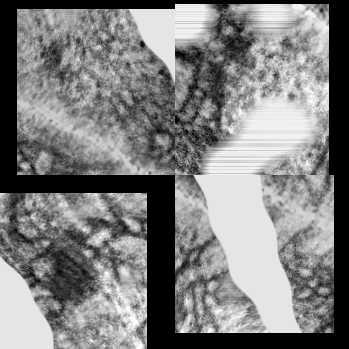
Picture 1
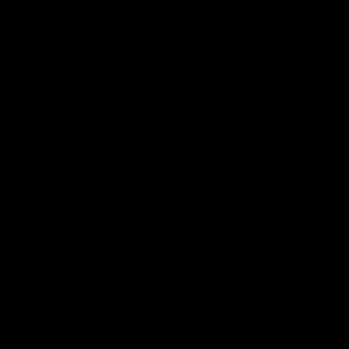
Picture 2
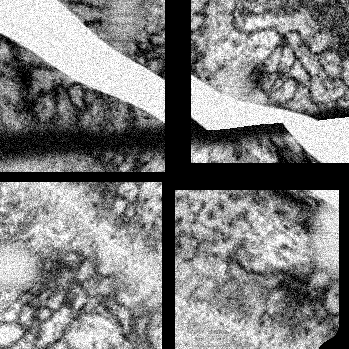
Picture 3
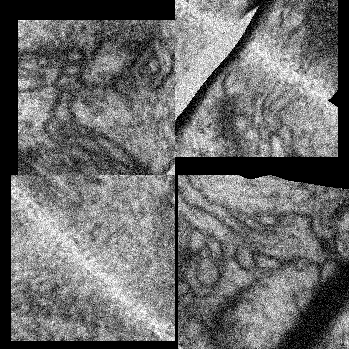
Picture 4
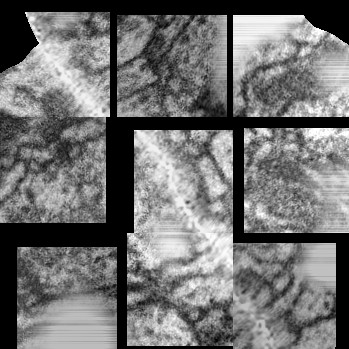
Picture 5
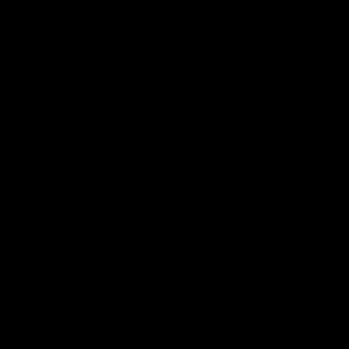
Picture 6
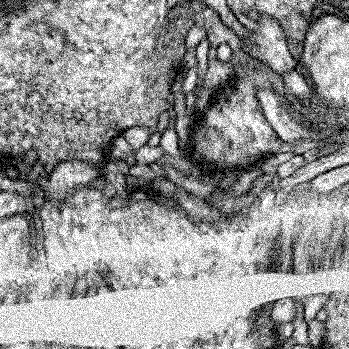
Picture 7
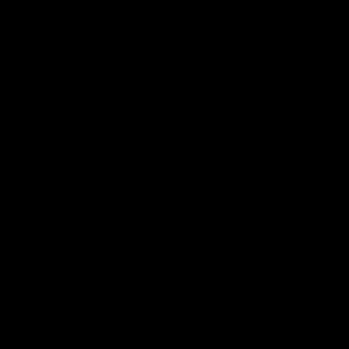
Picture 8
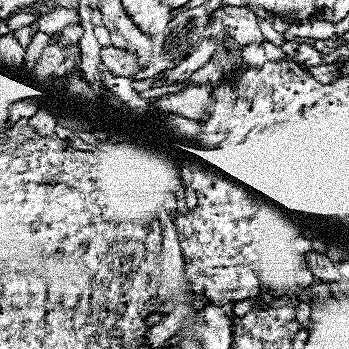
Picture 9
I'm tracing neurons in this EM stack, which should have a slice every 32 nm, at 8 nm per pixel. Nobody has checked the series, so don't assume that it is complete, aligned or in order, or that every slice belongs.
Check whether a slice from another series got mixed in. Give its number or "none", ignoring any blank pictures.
5

